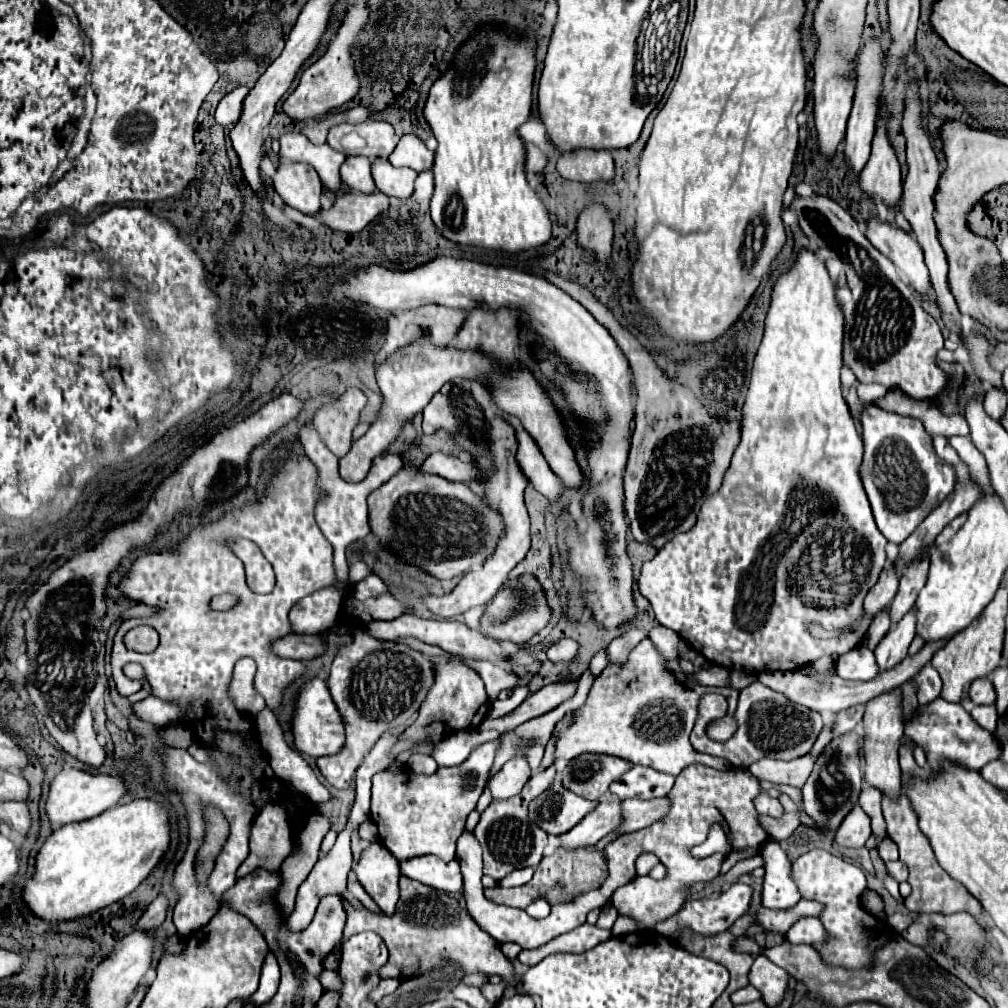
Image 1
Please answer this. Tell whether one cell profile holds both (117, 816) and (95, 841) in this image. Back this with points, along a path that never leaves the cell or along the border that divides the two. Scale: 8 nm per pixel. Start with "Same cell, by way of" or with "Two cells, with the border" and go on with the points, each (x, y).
Same cell, by way of (104, 825)

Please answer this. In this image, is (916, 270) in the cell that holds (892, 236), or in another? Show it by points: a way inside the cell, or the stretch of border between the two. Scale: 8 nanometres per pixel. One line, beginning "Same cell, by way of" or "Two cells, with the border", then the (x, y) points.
Same cell, by way of (897, 256)

